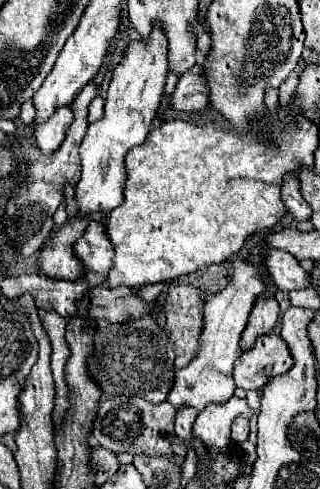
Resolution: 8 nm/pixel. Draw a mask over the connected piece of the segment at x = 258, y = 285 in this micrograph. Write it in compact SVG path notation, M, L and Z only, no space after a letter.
M243 249L239 255L231 259L233 263L233 275L229 285L209 297L203 305L203 329L201 329L201 343L195 353L195 359L183 369L175 373L175 383L173 389L167 395L167 401L181 409L185 405L195 407L197 411L203 411L205 405L209 403L225 403L233 397L235 393L235 383L231 381L231 369L235 359L239 357L239 341L241 333L247 325L247 317L255 305L255 301L265 293L267 285L263 277L259 275L259 269L253 263L247 263L249 253Z

